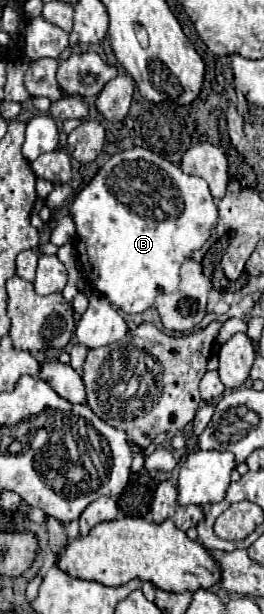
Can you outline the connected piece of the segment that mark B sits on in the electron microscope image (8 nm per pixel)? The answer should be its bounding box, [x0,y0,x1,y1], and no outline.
[70,148,218,314]

